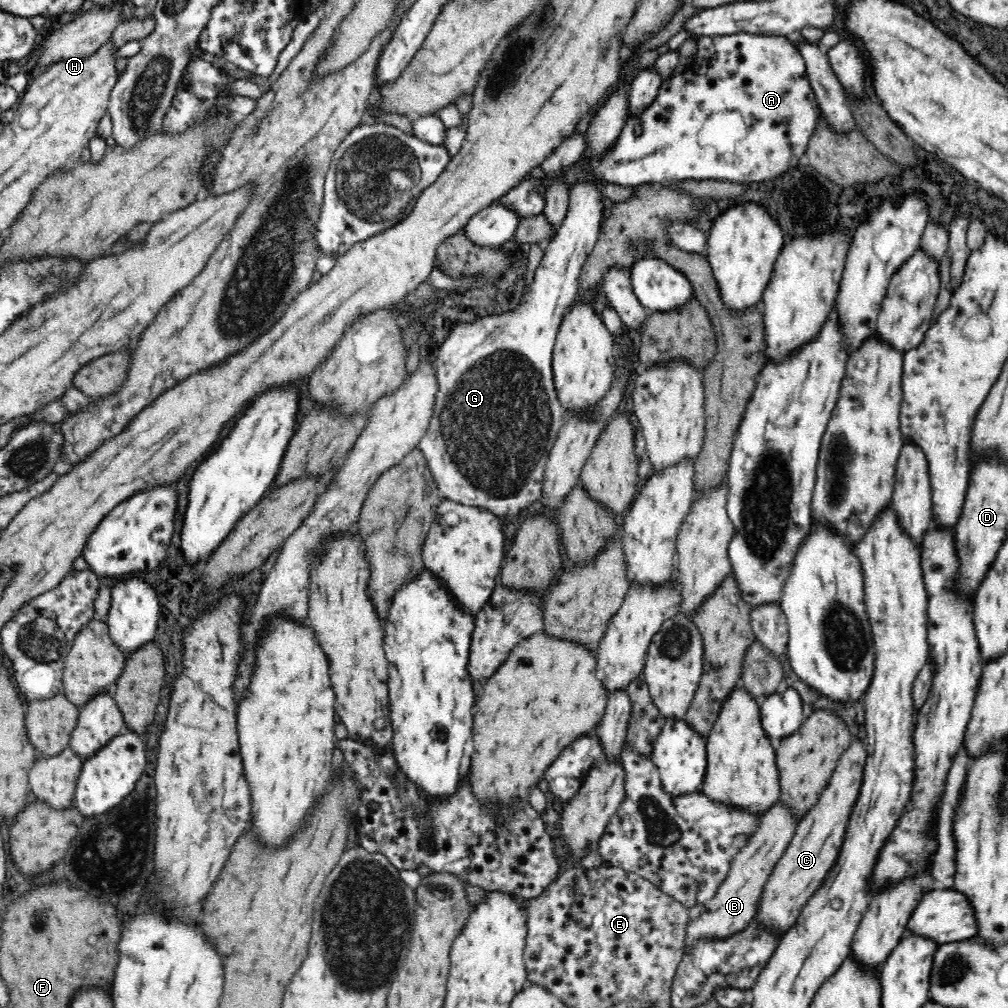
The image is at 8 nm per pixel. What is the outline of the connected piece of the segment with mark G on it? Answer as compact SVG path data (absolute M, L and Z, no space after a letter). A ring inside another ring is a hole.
M578 178L578 180L574 180L574 184L570 184L570 188L568 188L568 210L566 210L566 216L564 216L562 224L558 227L557 233L544 245L544 254L540 264L534 271L533 280L528 284L528 288L522 298L520 298L517 307L502 314L478 317L475 321L458 323L452 326L447 335L448 337L441 344L438 354L434 356L436 371L438 372L439 391L435 396L434 412L428 430L421 438L418 447L423 452L433 480L436 482L440 494L444 499L484 509L492 513L494 517L498 517L502 524L506 521L515 520L524 509L531 509L537 506L540 498L543 496L543 488L546 482L546 463L548 462L549 454L554 446L560 426L562 426L562 417L565 410L562 407L562 403L560 403L560 399L558 399L554 385L552 367L553 350L563 315L580 294L579 276L582 266L585 265L585 260L596 246L599 234L601 233L601 224L605 219L605 196L602 193L605 185L597 182L595 178L590 178L590 180L587 180L587 178Z

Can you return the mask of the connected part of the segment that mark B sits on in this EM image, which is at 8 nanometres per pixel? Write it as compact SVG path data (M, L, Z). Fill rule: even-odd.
M781 797L762 816L760 830L754 834L750 844L734 858L728 878L722 882L722 886L718 888L714 898L706 901L703 905L688 909L685 946L692 946L702 936L704 938L708 938L708 936L710 938L712 936L728 938L730 934L744 930L746 925L754 920L766 882L770 878L773 868L788 849L796 834L798 822L802 818L795 813L795 810L791 810L788 805L784 804Z

